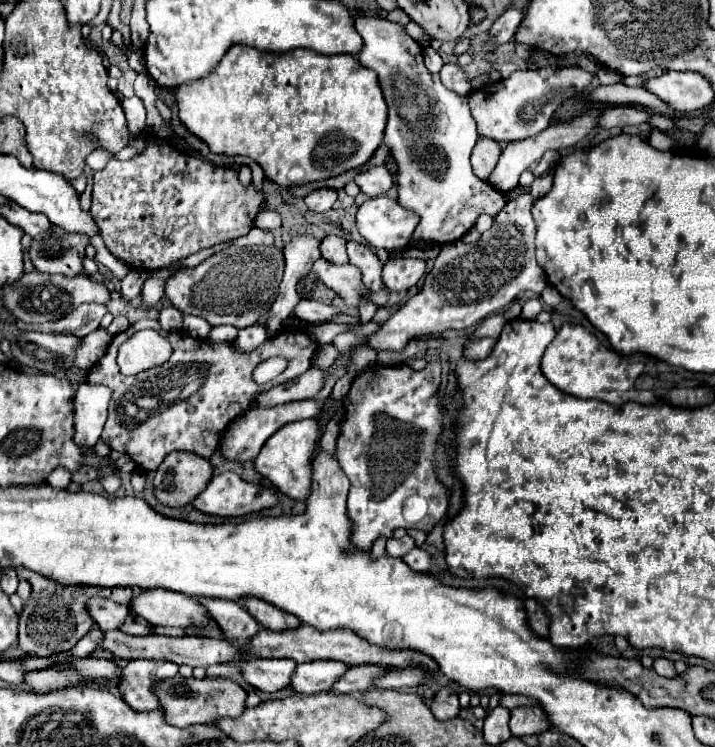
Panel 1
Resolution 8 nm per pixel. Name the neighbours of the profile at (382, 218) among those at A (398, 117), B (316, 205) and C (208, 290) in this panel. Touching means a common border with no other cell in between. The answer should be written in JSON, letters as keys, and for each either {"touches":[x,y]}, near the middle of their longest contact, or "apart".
{"A":{"touches":[415,214]},"B":"apart","C":"apart"}

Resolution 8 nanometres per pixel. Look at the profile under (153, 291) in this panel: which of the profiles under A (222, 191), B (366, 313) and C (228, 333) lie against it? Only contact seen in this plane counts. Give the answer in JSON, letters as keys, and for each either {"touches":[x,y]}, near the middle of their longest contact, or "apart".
{"A":{"touches":[158,269]},"B":"apart","C":"apart"}

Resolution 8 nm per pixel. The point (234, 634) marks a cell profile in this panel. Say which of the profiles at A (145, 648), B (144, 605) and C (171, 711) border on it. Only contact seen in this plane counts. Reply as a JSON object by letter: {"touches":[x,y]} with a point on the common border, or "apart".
{"A":{"touches":[231,641]},"B":{"touches":[203,606]},"C":"apart"}

